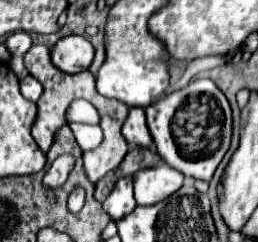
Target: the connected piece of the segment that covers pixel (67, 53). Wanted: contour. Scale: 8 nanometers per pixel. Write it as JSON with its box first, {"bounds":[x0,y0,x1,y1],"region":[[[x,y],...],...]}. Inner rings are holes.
{"bounds":[50,34,94,74],"region":[[[70,34],[60,38],[52,50],[50,50],[52,64],[60,68],[66,74],[76,74],[88,70],[92,58],[94,58],[94,48],[92,44],[78,34]]]}

